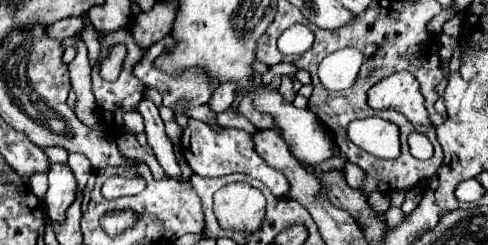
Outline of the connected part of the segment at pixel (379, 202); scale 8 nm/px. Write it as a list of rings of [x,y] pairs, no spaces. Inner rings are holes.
[[[378,191],[370,194],[368,202],[375,211],[380,211],[381,213],[385,213],[390,207],[389,195]]]

